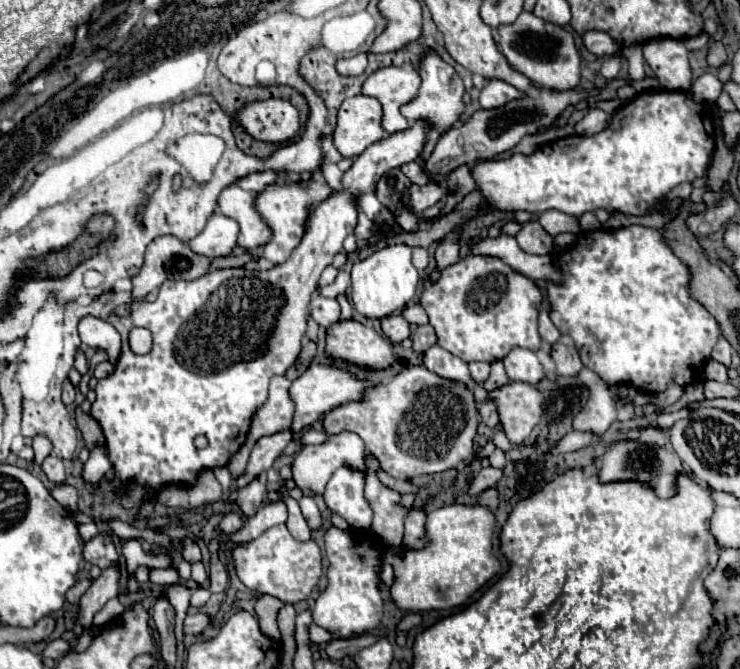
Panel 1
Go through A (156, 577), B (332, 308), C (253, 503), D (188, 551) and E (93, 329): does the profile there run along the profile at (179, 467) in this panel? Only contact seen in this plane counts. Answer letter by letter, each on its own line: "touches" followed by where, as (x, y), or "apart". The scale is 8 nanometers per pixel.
A: apart
B: touches (308, 305)
C: apart
D: apart
E: touches (120, 338)

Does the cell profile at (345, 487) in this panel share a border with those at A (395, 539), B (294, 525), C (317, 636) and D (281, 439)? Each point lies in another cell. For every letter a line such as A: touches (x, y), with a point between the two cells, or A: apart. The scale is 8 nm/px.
A: touches (367, 500)
B: apart
C: apart
D: apart

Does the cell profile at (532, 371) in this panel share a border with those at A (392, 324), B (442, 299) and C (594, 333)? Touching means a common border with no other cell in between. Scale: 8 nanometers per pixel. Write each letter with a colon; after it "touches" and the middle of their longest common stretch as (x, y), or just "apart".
A: apart
B: touches (520, 347)
C: apart

